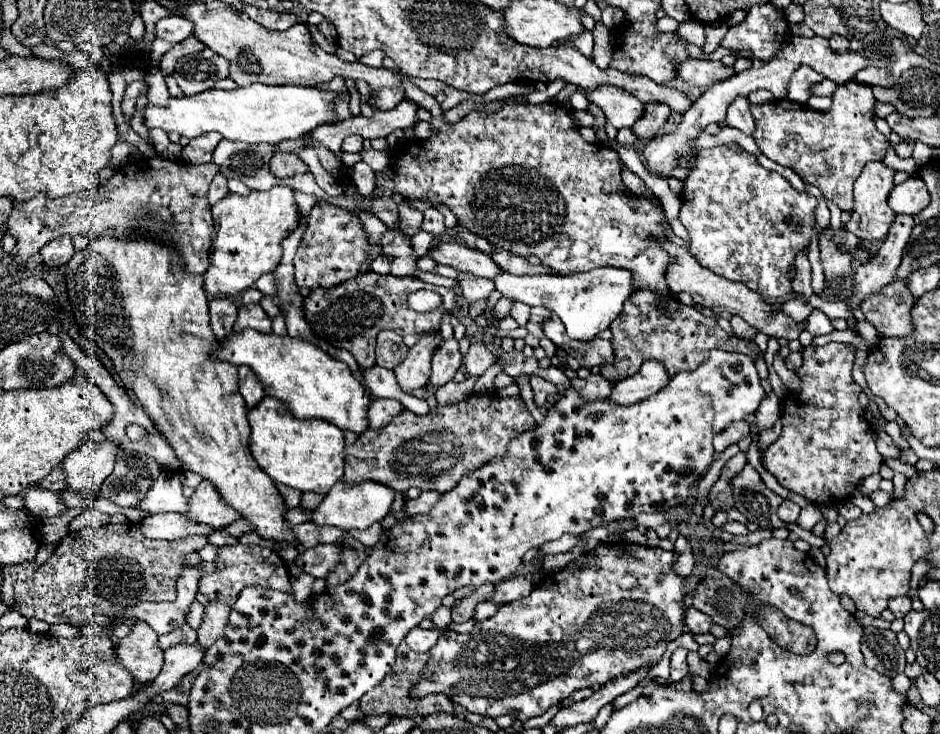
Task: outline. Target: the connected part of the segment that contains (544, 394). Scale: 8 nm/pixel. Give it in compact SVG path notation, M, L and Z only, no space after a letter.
M537 375L531 377L531 389L535 393L535 403L539 407L543 407L543 409L547 409L549 397L557 397L559 395L559 391L557 391L557 387L553 383L549 383L549 381L545 381L543 377L537 377Z

